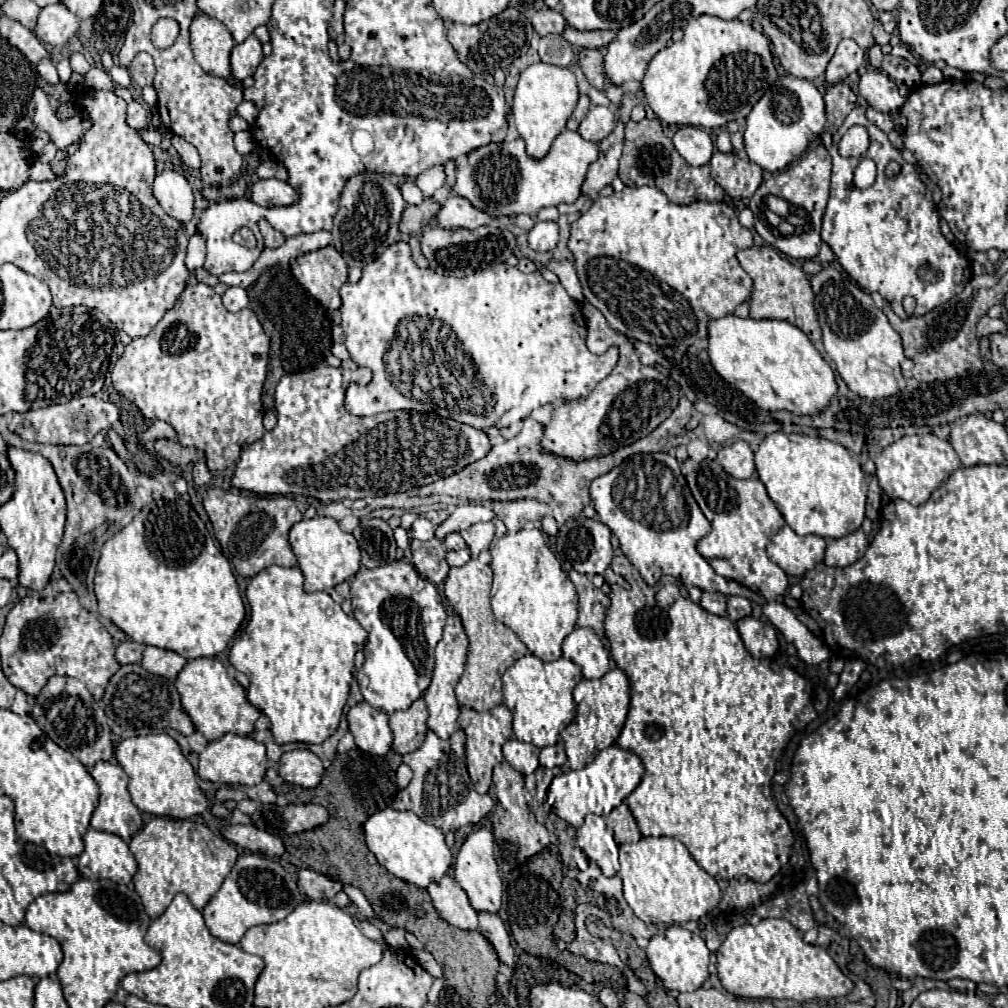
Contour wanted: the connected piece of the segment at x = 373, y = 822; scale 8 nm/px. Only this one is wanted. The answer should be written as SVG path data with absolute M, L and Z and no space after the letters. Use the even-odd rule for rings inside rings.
M393 808L379 810L363 824L363 830L367 848L375 854L379 864L393 876L419 888L427 888L431 882L441 880L453 864L453 854L445 844L443 832L439 828L433 828L433 824L419 820L413 812L399 812Z

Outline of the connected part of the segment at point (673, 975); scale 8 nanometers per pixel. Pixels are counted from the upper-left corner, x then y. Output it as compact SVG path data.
M669 926L663 934L657 934L651 938L649 946L645 948L647 960L653 968L653 972L661 978L663 986L667 990L677 992L693 992L701 988L701 984L709 978L709 948L705 946L705 940L695 936L693 932L681 928L681 926Z

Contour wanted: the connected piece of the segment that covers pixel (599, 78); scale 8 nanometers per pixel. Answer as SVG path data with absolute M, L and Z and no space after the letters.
M583 48L579 52L579 66L581 66L585 78L597 90L605 88L607 80L605 80L605 72L603 72L603 50L587 50L587 48Z

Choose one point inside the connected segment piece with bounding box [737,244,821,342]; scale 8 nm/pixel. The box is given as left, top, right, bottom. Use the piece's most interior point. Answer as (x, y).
(781, 290)

